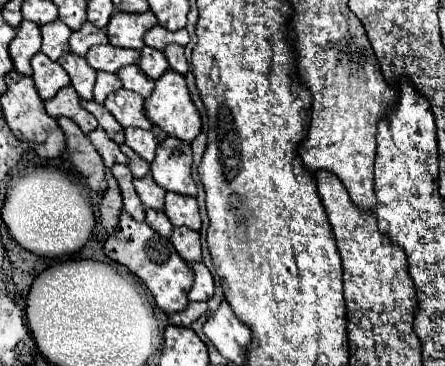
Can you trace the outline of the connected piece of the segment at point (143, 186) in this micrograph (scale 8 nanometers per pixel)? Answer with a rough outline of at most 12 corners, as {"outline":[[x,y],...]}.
{"outline":[[150,175],[134,179],[140,201],[150,209],[164,207],[166,191]]}

